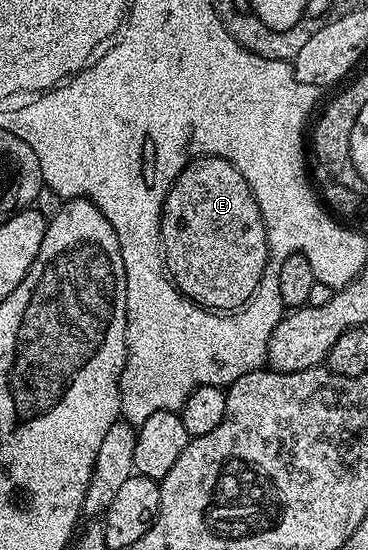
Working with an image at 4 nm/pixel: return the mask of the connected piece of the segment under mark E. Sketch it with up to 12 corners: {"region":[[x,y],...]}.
{"region":[[218,155],[161,207],[173,286],[206,310],[249,302],[269,242],[254,191]]}

